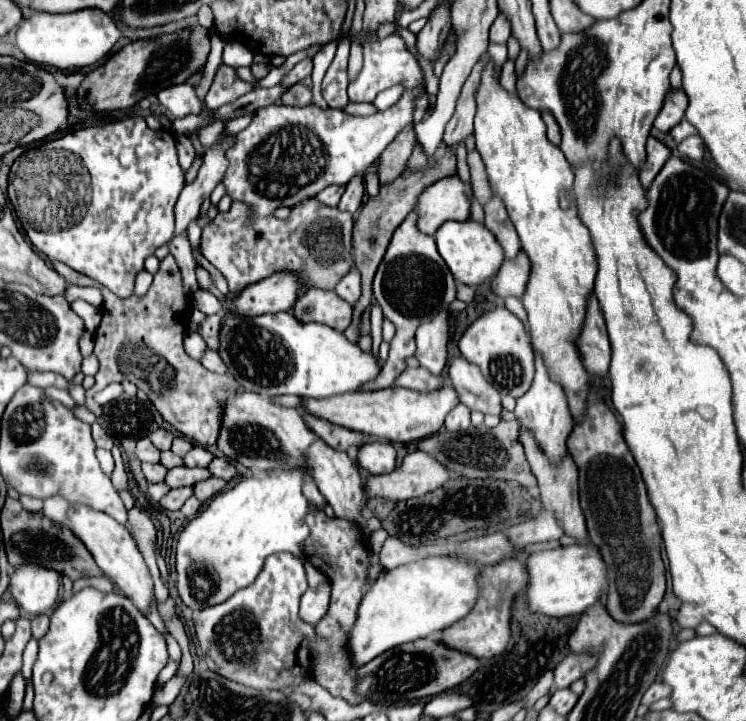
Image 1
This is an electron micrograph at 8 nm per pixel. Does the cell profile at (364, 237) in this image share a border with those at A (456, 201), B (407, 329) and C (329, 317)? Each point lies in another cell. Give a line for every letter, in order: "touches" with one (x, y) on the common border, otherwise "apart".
A: touches (431, 184)
B: touches (385, 251)
C: touches (351, 319)

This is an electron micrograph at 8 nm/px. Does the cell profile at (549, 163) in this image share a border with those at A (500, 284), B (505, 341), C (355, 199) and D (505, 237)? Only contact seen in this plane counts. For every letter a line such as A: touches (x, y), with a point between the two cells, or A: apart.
A: touches (528, 273)
B: touches (530, 339)
C: apart
D: touches (510, 219)

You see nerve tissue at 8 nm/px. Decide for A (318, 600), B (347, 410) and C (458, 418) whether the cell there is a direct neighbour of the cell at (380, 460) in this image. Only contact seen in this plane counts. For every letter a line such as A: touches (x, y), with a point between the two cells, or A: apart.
A: apart
B: touches (383, 440)
C: apart

